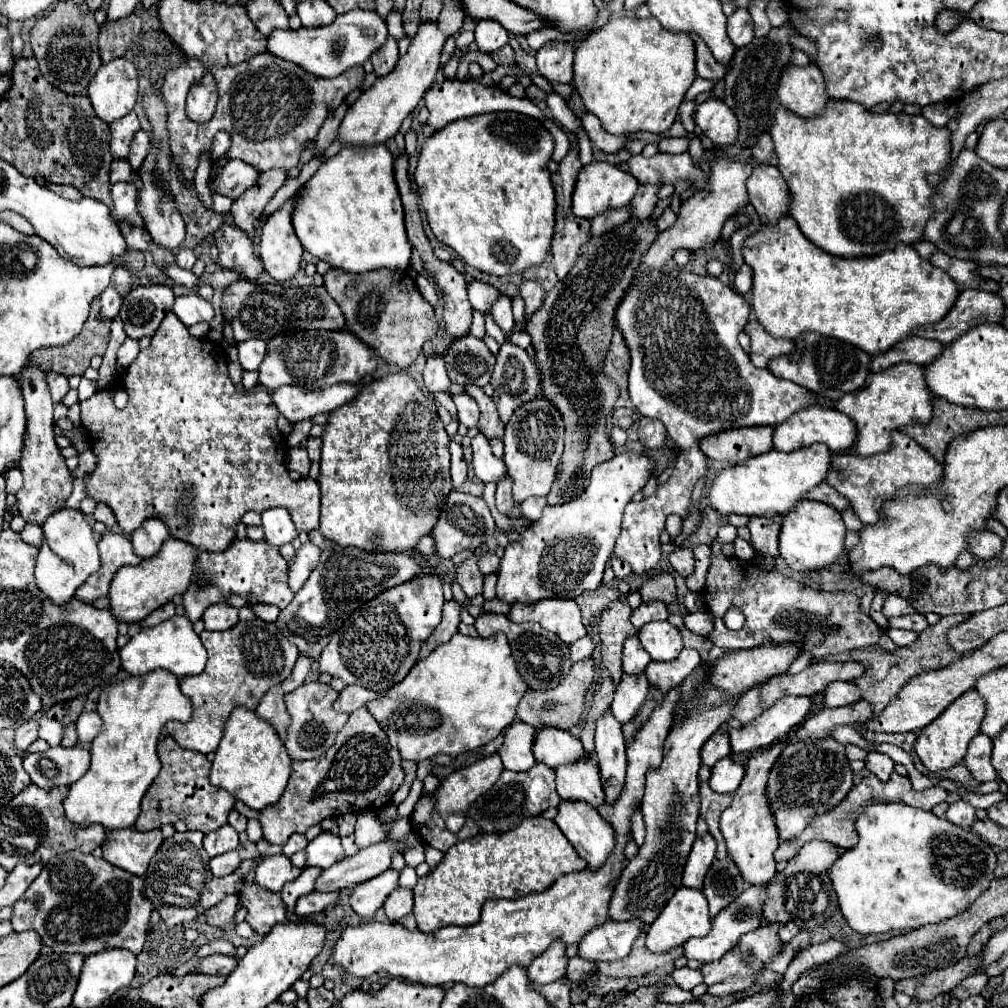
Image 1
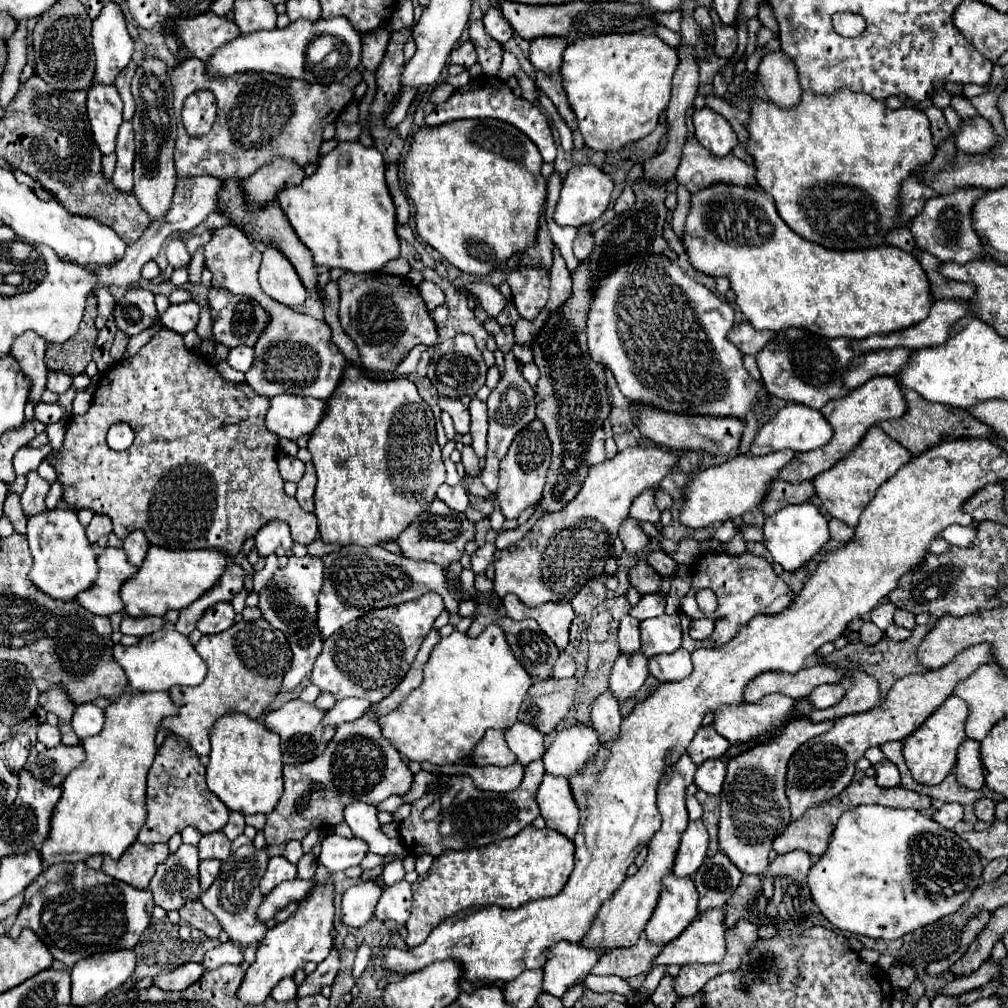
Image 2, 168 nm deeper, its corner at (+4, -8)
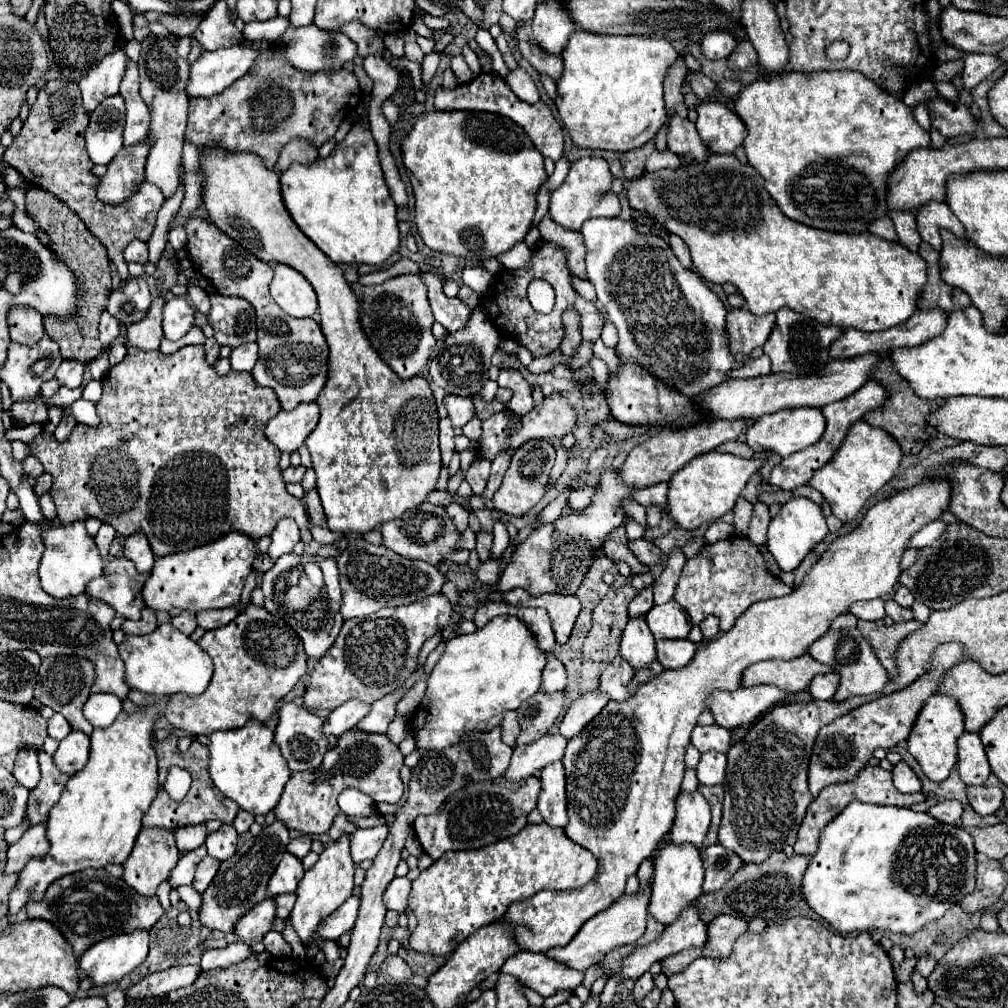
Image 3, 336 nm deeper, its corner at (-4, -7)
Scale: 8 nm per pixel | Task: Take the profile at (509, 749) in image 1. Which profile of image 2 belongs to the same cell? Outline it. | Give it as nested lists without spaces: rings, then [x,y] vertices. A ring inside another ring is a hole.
[[[489,729],[485,737],[477,743],[475,751],[471,753],[473,765],[497,765],[497,767],[509,767],[517,763],[517,757],[513,757],[511,749],[505,745],[505,729]]]

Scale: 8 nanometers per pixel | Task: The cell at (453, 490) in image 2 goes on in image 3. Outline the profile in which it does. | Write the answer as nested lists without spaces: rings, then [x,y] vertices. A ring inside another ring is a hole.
[[[453,502],[453,504],[449,504],[449,506],[445,508],[445,512],[447,512],[447,516],[453,520],[457,532],[465,532],[465,530],[467,530],[467,518],[469,518],[469,512],[467,512],[461,504]]]

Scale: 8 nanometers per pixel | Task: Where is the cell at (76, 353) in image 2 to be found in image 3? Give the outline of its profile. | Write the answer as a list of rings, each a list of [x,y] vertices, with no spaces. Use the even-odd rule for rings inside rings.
[[[31,186],[27,190],[25,214],[37,224],[39,230],[43,230],[49,236],[49,248],[53,250],[53,254],[77,276],[77,312],[69,316],[69,320],[61,320],[61,316],[43,318],[45,334],[59,342],[65,360],[89,362],[103,350],[97,328],[99,316],[105,310],[111,292],[111,262],[107,258],[107,248],[85,228],[85,224],[73,214],[73,210],[69,210],[67,204],[63,204],[43,188]]]

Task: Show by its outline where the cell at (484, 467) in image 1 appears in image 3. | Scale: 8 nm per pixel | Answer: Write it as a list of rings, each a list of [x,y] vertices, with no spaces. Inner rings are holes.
[[[495,522],[493,538],[495,538],[495,542],[493,542],[493,548],[491,548],[491,558],[501,558],[501,554],[509,546],[509,534],[507,534],[507,528],[505,528],[503,522]]]

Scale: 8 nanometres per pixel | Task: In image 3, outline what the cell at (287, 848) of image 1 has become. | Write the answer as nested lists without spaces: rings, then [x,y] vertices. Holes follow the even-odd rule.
[[[301,834],[301,836],[293,838],[291,844],[287,846],[287,850],[289,850],[291,854],[295,854],[297,858],[305,858],[305,856],[311,852],[311,836]]]

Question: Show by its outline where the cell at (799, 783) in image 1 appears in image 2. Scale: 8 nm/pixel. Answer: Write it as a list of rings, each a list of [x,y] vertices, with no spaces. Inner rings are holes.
[[[989,643],[973,645],[965,651],[961,651],[951,663],[947,663],[941,669],[927,671],[921,675],[907,675],[899,679],[891,691],[887,693],[885,701],[871,709],[869,713],[859,715],[847,715],[835,721],[833,729],[825,735],[813,737],[807,743],[803,743],[787,765],[787,779],[785,779],[785,795],[789,797],[791,805],[791,821],[801,819],[807,809],[813,805],[819,805],[823,801],[831,801],[837,797],[853,779],[853,767],[863,757],[863,753],[869,747],[887,743],[887,741],[903,741],[911,733],[915,733],[925,719],[943,705],[943,701],[953,695],[953,689],[957,683],[961,683],[969,673],[973,673],[977,667],[995,661],[993,649]]]

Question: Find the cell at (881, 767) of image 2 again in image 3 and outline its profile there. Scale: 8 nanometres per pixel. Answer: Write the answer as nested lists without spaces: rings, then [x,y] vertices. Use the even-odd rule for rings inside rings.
[[[901,760],[893,768],[893,784],[899,792],[921,792],[921,780],[915,776],[915,772]]]

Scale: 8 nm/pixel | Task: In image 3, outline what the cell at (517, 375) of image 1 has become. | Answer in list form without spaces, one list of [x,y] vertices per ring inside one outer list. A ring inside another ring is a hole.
[[[501,452],[501,454],[493,460],[493,464],[491,464],[491,478],[489,478],[489,484],[487,484],[485,492],[483,492],[483,498],[491,500],[493,494],[499,490],[501,480],[503,480],[503,474],[505,474],[505,470],[507,470],[507,466],[509,466],[509,460],[511,460],[511,456],[509,456],[507,452]]]

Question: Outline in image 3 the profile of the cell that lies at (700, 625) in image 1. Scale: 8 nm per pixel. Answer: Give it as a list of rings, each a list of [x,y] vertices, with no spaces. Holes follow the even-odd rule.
[[[709,616],[709,618],[705,618],[699,624],[699,628],[701,628],[701,632],[703,632],[705,638],[715,638],[719,634],[719,620],[715,620],[713,616]]]

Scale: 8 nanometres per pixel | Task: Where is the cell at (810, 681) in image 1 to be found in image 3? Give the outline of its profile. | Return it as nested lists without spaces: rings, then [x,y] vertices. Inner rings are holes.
[[[809,654],[799,656],[797,660],[767,660],[757,662],[741,674],[743,686],[759,686],[759,684],[773,684],[783,692],[799,692],[805,690],[811,678],[819,672],[833,672],[827,664],[821,664]]]

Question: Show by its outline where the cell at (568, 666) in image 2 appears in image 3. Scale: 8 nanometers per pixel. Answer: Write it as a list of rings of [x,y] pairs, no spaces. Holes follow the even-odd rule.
[[[549,656],[547,658],[547,666],[543,670],[543,684],[541,684],[541,692],[553,694],[553,692],[561,692],[567,686],[567,672],[563,668],[563,664],[555,658]]]

